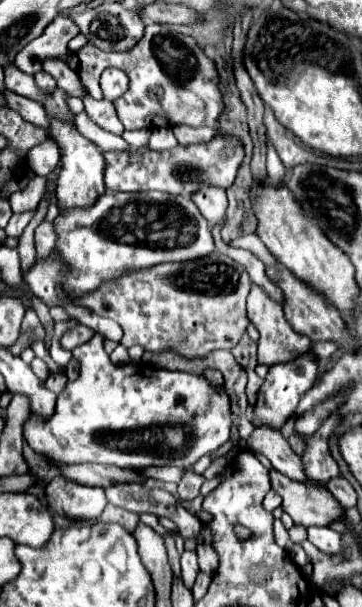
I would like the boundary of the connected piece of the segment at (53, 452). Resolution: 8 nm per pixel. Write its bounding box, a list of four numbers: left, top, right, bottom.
[24,333,230,467]

